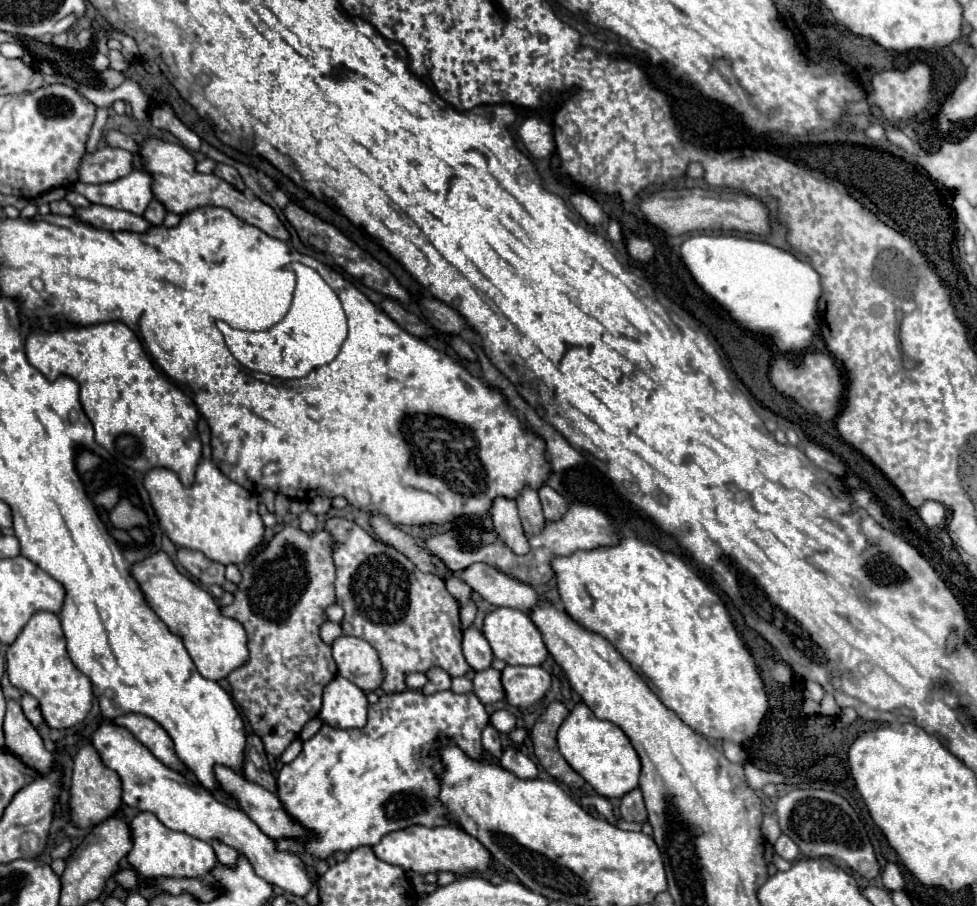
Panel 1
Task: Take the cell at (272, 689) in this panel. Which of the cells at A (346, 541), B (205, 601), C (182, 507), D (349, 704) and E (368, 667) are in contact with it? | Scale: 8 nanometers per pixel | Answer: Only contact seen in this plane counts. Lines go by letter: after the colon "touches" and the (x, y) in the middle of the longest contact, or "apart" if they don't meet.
A: touches (333, 561)
B: touches (246, 640)
C: touches (247, 558)
D: touches (322, 695)
E: touches (334, 659)

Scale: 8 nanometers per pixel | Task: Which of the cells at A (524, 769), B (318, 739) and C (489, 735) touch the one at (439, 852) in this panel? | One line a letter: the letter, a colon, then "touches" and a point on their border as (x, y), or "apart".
A: apart
B: touches (407, 827)
C: apart

